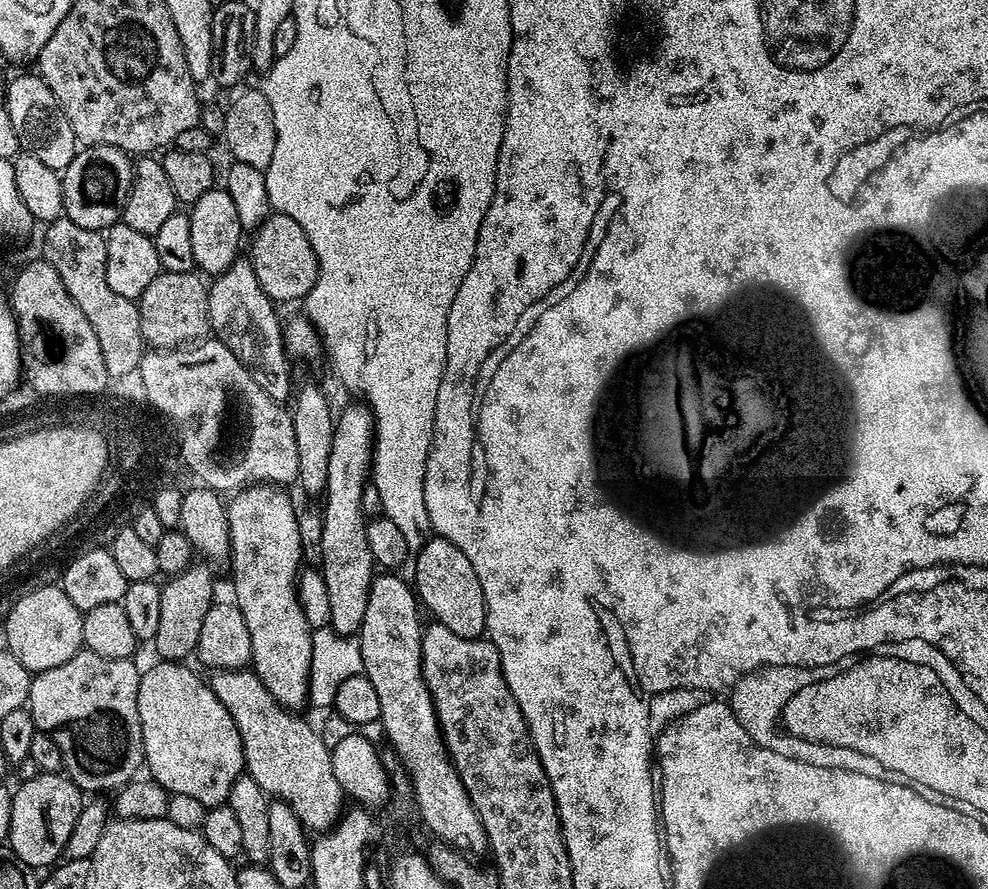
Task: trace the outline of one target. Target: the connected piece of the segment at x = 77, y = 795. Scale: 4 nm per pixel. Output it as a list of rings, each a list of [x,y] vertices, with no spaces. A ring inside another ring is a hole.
[[[41,772],[38,778],[19,781],[12,792],[10,806],[10,830],[7,847],[13,854],[22,858],[26,866],[34,870],[48,870],[64,856],[66,842],[70,842],[70,833],[74,831],[74,822],[82,814],[86,803],[85,793],[69,780],[67,775],[58,772]]]

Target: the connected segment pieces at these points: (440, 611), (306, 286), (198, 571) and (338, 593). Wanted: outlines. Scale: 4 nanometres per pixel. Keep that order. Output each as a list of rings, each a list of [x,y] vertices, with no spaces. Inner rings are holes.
[[[437,535],[421,543],[416,553],[414,591],[427,615],[429,612],[435,623],[446,626],[453,634],[481,639],[486,632],[486,598],[482,594],[482,582],[478,582],[478,574],[474,574],[474,566],[470,566],[466,554],[454,542]]]
[[[272,212],[255,229],[253,236],[256,237],[252,240],[250,259],[262,290],[266,290],[266,294],[274,302],[303,301],[314,286],[318,274],[318,262],[306,230],[302,230],[302,226],[294,222],[294,218],[286,218],[286,214],[281,212]]]
[[[193,563],[185,572],[179,572],[171,577],[161,587],[162,607],[158,617],[158,634],[154,647],[161,661],[187,661],[198,646],[198,634],[202,634],[202,622],[206,619],[206,610],[210,610],[214,603],[212,597],[212,572],[207,563]]]
[[[363,402],[348,404],[339,409],[335,417],[334,442],[330,446],[330,466],[326,486],[322,493],[324,500],[324,521],[320,524],[320,556],[324,559],[322,573],[330,602],[330,627],[340,636],[355,637],[362,626],[362,614],[366,614],[366,602],[370,598],[370,586],[374,579],[374,565],[370,546],[366,546],[366,517],[362,510],[362,490],[370,483],[372,453],[374,451],[374,425],[372,413]]]

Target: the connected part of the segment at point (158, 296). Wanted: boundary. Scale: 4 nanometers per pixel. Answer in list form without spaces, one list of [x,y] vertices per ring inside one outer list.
[[[161,271],[140,295],[142,338],[152,350],[171,350],[203,339],[210,330],[207,283],[193,271]]]

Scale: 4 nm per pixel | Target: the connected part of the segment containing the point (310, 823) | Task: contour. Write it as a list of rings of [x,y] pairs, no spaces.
[[[222,668],[211,676],[214,694],[230,710],[230,718],[238,726],[247,776],[254,778],[267,796],[289,804],[305,829],[313,828],[313,833],[323,834],[335,828],[345,811],[346,797],[342,786],[338,786],[338,778],[334,778],[332,750],[326,748],[319,731],[293,709],[283,708],[255,672]]]

